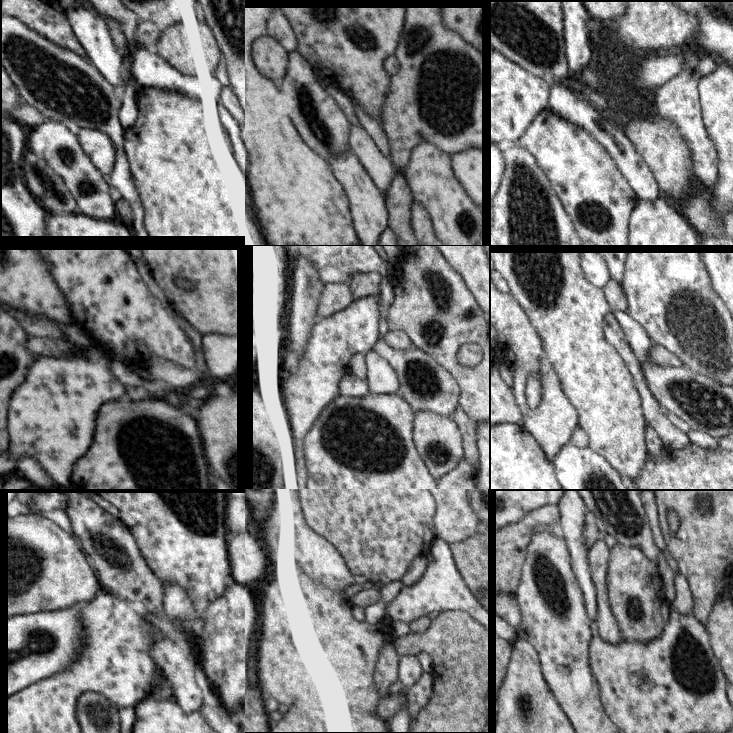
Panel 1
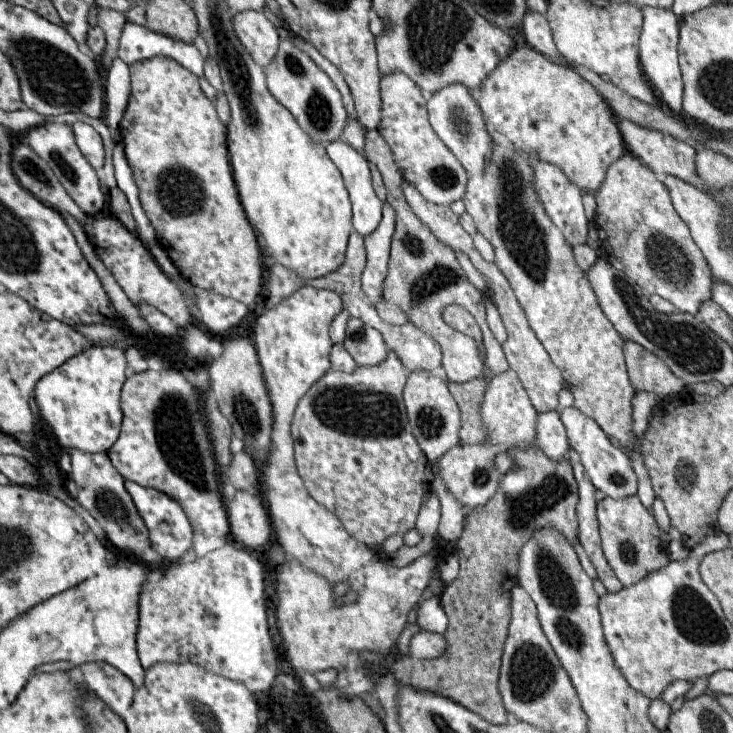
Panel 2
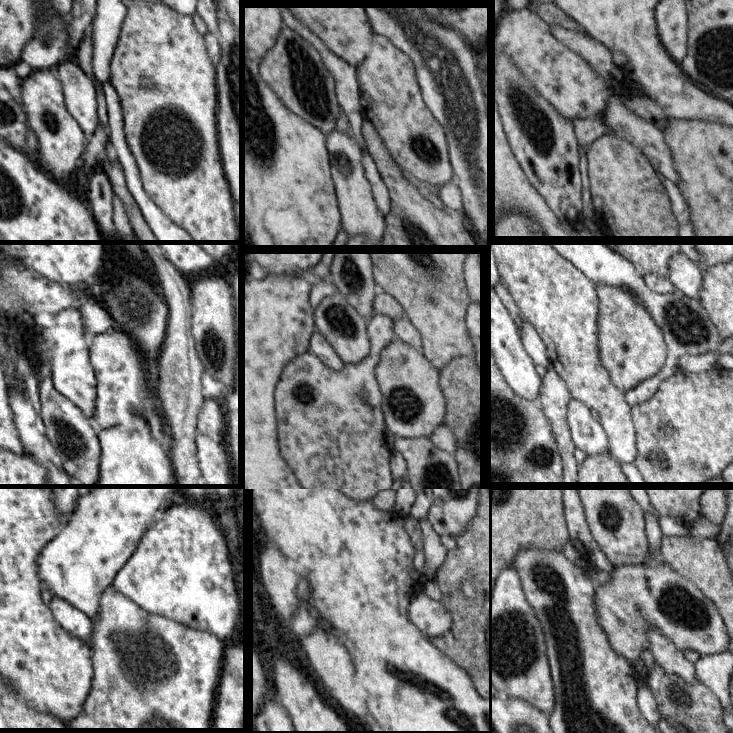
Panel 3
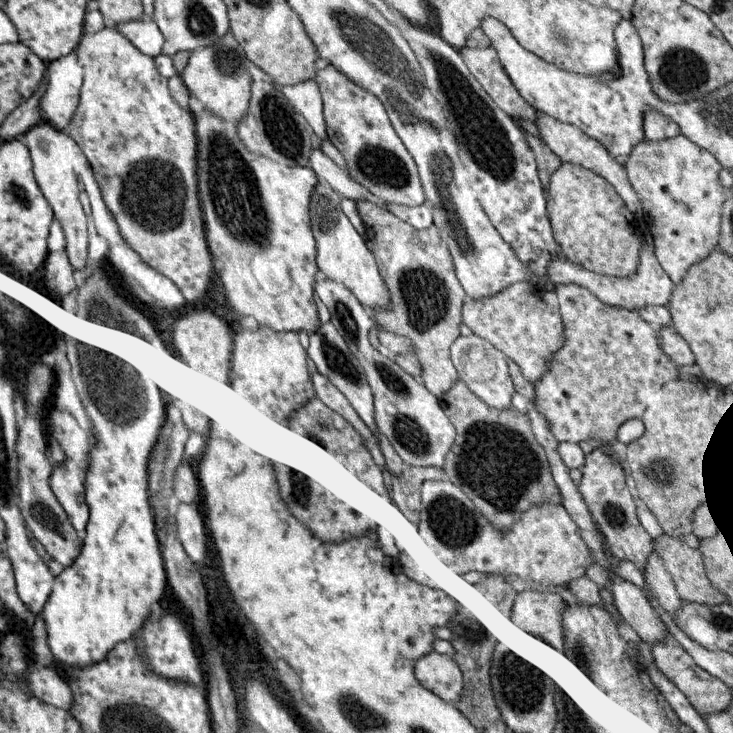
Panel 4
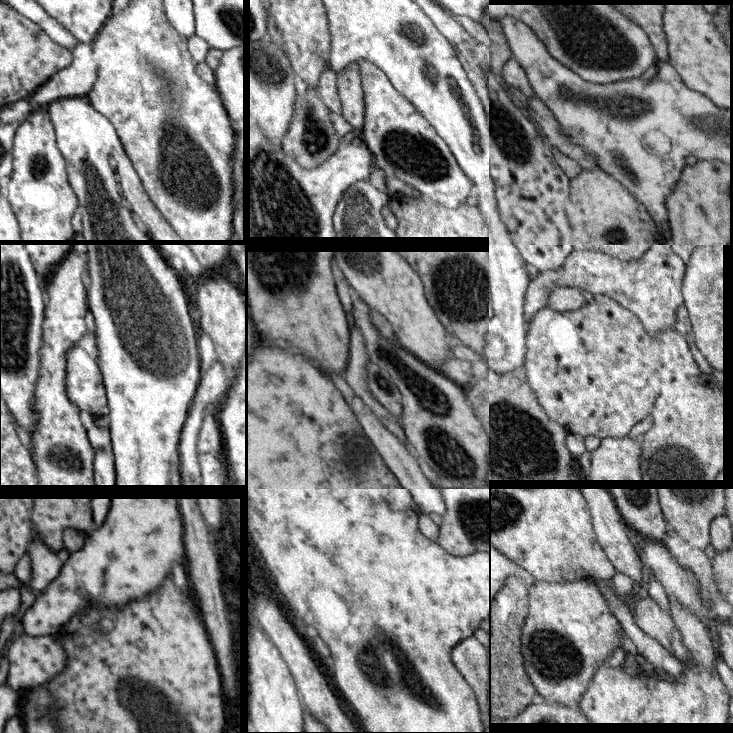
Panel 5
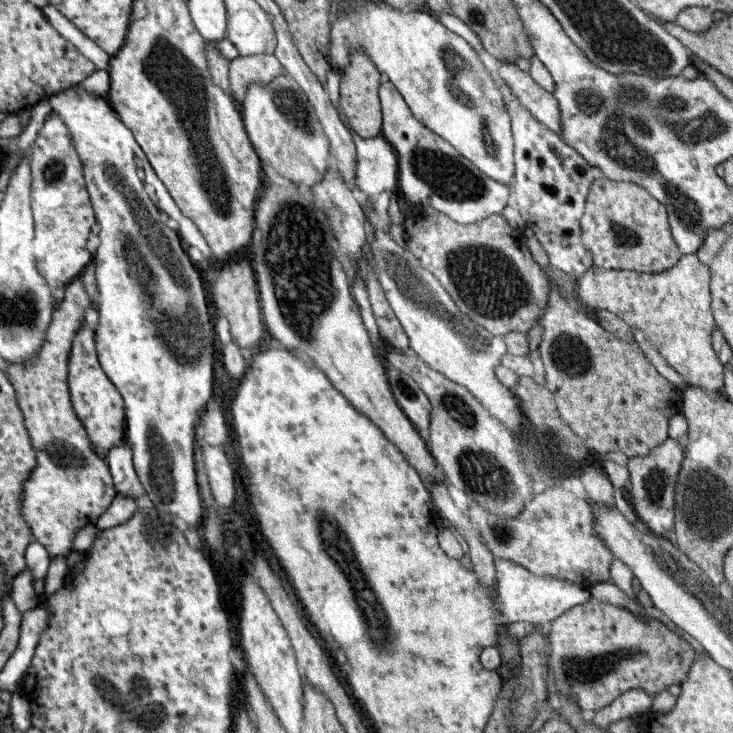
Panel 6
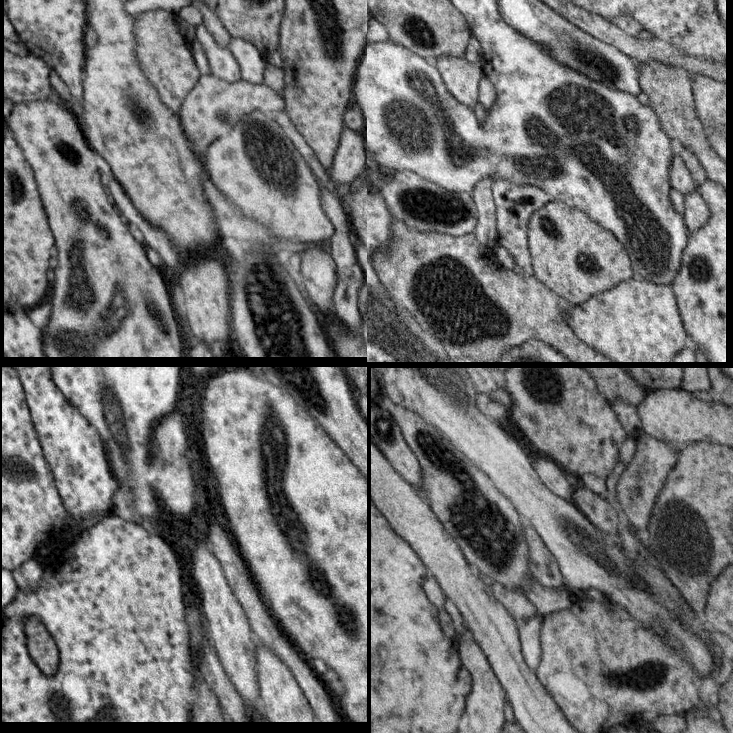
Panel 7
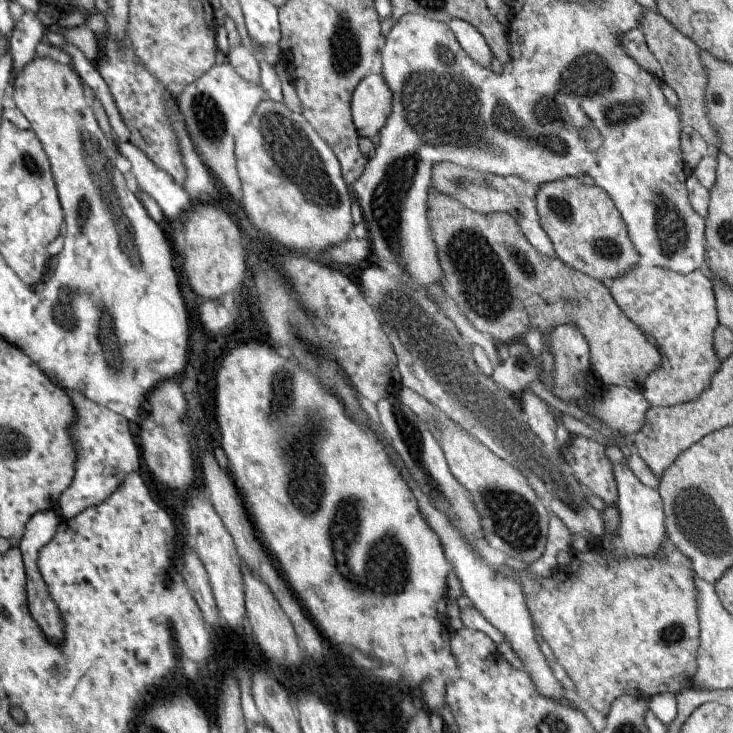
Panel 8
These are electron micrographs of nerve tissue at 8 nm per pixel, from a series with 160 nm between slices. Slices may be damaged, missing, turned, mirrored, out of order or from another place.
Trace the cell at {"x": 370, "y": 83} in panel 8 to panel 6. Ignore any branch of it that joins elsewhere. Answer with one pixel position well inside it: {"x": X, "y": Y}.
{"x": 376, "y": 165}

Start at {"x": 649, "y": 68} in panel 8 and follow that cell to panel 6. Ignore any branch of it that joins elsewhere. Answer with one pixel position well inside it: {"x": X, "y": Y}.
{"x": 618, "y": 37}

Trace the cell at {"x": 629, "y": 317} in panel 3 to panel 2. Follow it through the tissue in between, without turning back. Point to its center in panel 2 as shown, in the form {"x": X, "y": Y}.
{"x": 648, "y": 372}

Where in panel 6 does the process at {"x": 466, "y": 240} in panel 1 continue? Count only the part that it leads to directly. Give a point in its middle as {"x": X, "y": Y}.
{"x": 431, "y": 173}

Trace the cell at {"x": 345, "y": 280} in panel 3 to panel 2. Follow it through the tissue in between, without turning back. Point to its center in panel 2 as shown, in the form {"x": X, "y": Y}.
{"x": 377, "y": 244}

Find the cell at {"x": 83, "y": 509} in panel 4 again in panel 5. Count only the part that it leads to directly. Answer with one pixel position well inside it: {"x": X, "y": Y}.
{"x": 106, "y": 472}

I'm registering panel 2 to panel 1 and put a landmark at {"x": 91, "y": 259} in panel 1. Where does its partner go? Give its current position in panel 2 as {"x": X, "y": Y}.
{"x": 101, "y": 234}

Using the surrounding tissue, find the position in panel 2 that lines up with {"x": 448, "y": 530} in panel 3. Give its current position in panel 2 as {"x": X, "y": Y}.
{"x": 460, "y": 560}

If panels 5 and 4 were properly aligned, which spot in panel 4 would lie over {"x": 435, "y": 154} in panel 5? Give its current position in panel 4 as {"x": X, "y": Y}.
{"x": 399, "y": 166}

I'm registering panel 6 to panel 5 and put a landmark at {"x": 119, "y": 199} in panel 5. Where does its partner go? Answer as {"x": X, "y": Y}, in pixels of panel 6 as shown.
{"x": 142, "y": 206}

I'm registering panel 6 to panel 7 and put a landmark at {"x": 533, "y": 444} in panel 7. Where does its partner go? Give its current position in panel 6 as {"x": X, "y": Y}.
{"x": 561, "y": 419}

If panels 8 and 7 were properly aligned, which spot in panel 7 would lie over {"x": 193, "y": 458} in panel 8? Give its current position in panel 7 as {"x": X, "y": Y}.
{"x": 184, "y": 480}

